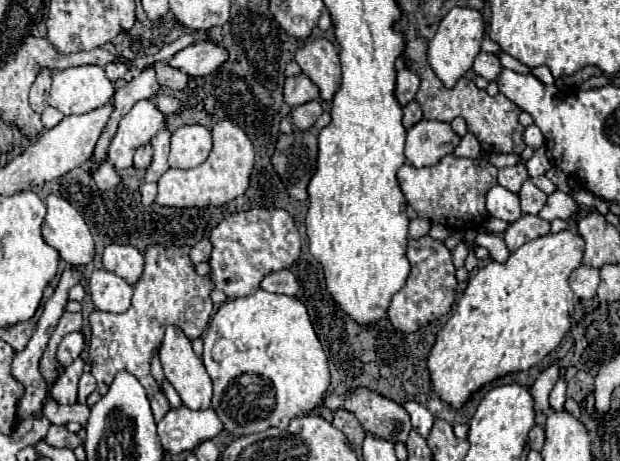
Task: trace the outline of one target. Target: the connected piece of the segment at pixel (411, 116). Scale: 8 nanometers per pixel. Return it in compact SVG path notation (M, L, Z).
M416 101L408 103L408 105L404 107L404 119L402 119L404 127L406 127L406 129L410 129L410 127L412 127L412 125L416 125L420 119L422 119L422 109L420 109L420 105L418 105Z

